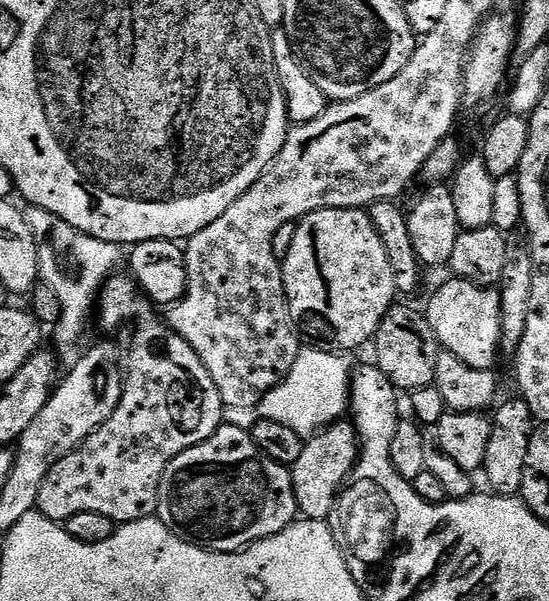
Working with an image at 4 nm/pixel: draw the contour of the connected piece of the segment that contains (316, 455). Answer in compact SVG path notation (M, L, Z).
M339 422L323 428L303 443L300 458L296 458L290 468L290 477L298 511L305 519L329 521L338 494L349 481L350 473L358 462L359 451L358 432L350 422Z

